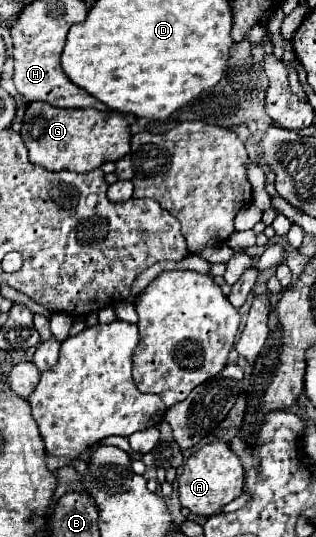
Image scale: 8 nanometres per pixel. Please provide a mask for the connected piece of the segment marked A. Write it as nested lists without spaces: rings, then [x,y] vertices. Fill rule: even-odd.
[[[217,439],[209,445],[203,445],[197,449],[185,463],[183,473],[179,475],[179,501],[181,507],[187,507],[195,515],[205,515],[211,517],[221,507],[231,503],[235,497],[241,495],[243,491],[243,481],[245,481],[245,469],[237,457],[235,451],[231,451],[229,443]]]

